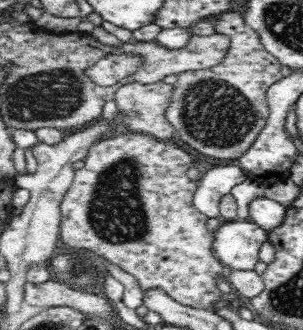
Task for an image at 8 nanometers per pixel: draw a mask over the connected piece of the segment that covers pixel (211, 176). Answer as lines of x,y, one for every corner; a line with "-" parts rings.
217,166
202,175
193,198
194,208
209,219
219,218
219,204
225,194
247,179
247,173
239,166

